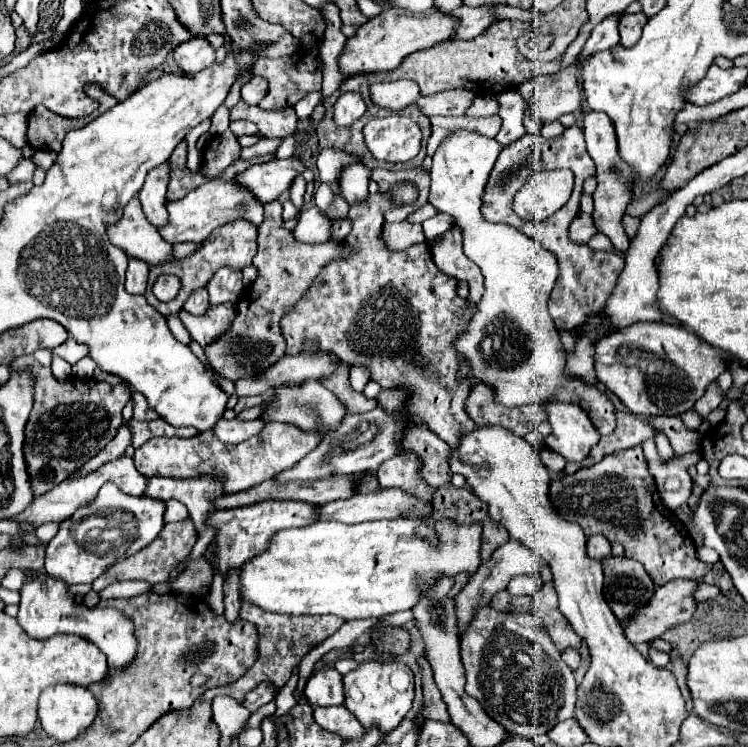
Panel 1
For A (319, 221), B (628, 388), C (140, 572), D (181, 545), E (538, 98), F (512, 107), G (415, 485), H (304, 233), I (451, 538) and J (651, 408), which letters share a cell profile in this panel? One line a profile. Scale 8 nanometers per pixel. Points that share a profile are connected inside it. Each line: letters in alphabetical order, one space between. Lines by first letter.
A H
B J
C D
E
F
G
I

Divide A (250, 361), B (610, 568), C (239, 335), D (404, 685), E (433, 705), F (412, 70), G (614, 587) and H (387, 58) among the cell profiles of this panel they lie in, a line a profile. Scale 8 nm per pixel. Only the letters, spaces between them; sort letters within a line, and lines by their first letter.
A C
B G
D
E
F
H

